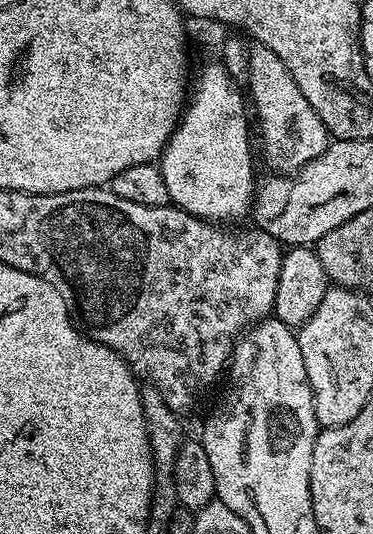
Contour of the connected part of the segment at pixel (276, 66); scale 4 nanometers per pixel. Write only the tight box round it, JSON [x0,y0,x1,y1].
[248,43,328,175]

